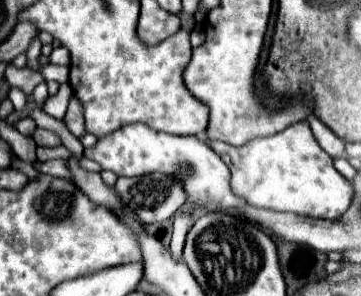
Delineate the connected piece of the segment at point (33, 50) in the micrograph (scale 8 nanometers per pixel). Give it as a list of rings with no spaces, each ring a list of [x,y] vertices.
[[[34,37],[34,39],[32,39],[32,43],[30,43],[30,47],[28,47],[28,51],[26,51],[26,57],[28,57],[28,67],[30,67],[30,69],[34,69],[34,71],[38,71],[38,67],[40,67],[40,63],[38,63],[40,47],[42,47],[40,39],[38,39],[38,37]]]

